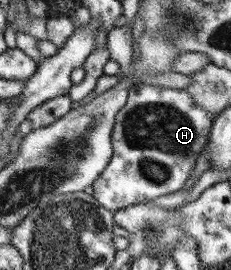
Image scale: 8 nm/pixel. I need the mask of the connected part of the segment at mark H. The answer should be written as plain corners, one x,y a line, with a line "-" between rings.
140,83
130,85
125,104
116,113
111,129
111,158
102,173
92,182
91,197
97,204
113,213
130,205
148,203
155,197
187,186
196,158
207,143
212,122
212,113
197,106
184,89
175,90

